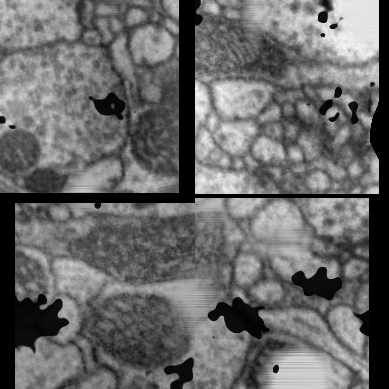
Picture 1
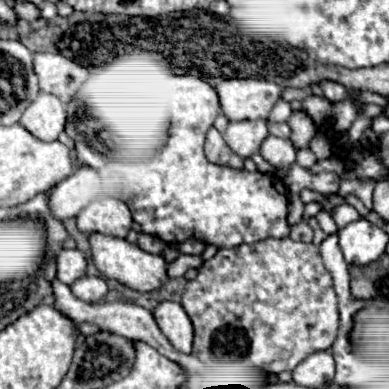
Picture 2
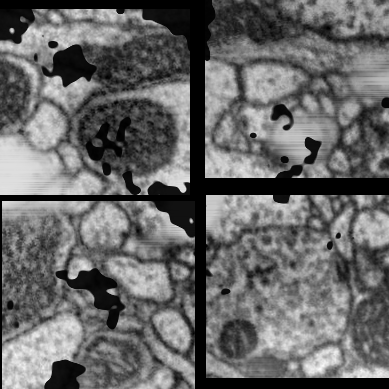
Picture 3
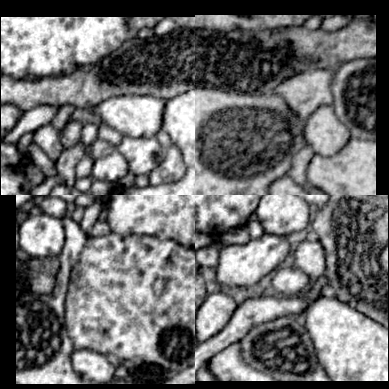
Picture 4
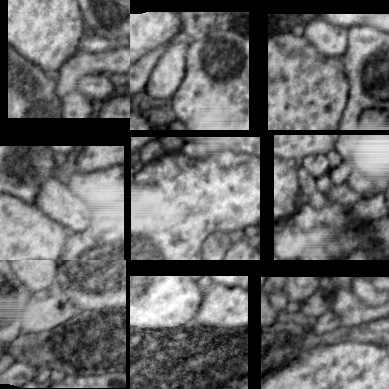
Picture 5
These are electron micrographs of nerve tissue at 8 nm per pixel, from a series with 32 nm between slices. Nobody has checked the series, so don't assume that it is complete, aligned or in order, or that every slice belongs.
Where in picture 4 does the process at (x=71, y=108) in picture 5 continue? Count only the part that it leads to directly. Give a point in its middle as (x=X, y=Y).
(x=308, y=258)

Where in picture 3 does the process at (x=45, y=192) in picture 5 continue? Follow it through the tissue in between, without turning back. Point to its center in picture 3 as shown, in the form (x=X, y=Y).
(x=87, y=187)

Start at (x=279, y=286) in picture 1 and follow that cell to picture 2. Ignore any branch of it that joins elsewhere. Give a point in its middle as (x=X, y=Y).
(x=92, y=290)

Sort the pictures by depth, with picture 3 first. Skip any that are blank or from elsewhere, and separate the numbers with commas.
3, 4, 1, 2, 5

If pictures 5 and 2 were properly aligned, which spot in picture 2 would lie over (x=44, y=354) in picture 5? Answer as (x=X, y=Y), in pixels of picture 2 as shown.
(x=53, y=30)

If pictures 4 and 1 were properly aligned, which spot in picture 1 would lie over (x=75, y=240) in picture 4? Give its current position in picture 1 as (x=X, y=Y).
(x=117, y=48)

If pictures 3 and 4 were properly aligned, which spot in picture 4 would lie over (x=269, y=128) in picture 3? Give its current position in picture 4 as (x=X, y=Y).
(x=129, y=162)

